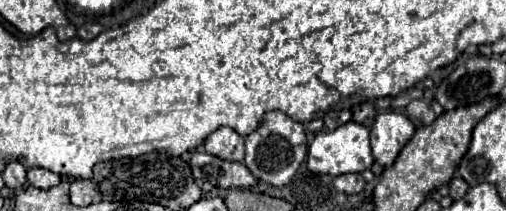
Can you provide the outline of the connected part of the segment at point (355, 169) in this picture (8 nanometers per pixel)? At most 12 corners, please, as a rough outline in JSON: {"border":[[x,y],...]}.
{"border":[[354,121],[318,133],[308,169],[338,177],[374,163],[370,131]]}

